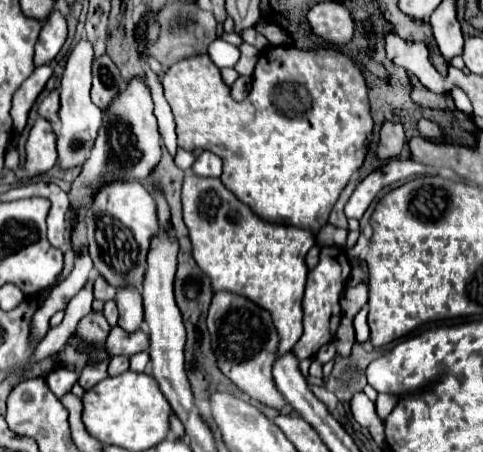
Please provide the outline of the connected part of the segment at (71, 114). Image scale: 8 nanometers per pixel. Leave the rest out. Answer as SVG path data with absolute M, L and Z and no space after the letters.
M84 37L76 43L76 47L70 51L62 75L60 85L60 121L62 127L58 131L58 165L62 169L70 169L72 165L82 165L90 149L94 145L94 139L98 135L98 129L102 125L102 111L92 103L90 99L90 85L92 85L92 59L94 59L94 47Z

